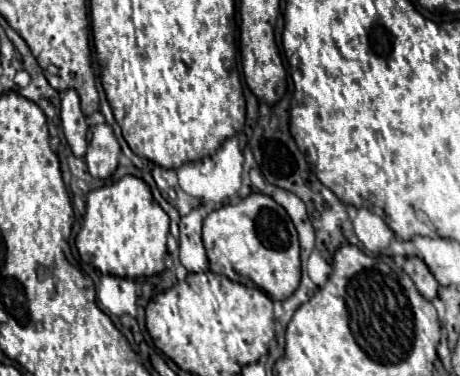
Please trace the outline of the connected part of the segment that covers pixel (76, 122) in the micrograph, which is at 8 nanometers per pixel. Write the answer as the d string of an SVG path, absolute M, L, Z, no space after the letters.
M67 89L61 97L61 125L65 131L65 139L75 157L83 157L87 149L87 121L79 107L79 97L73 89Z

